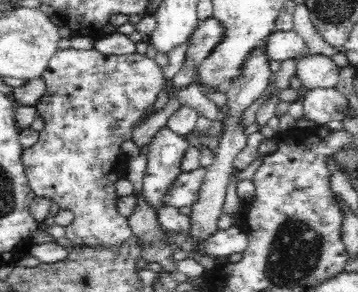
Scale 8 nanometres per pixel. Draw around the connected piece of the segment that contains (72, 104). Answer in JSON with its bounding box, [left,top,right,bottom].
[22,48,224,247]

